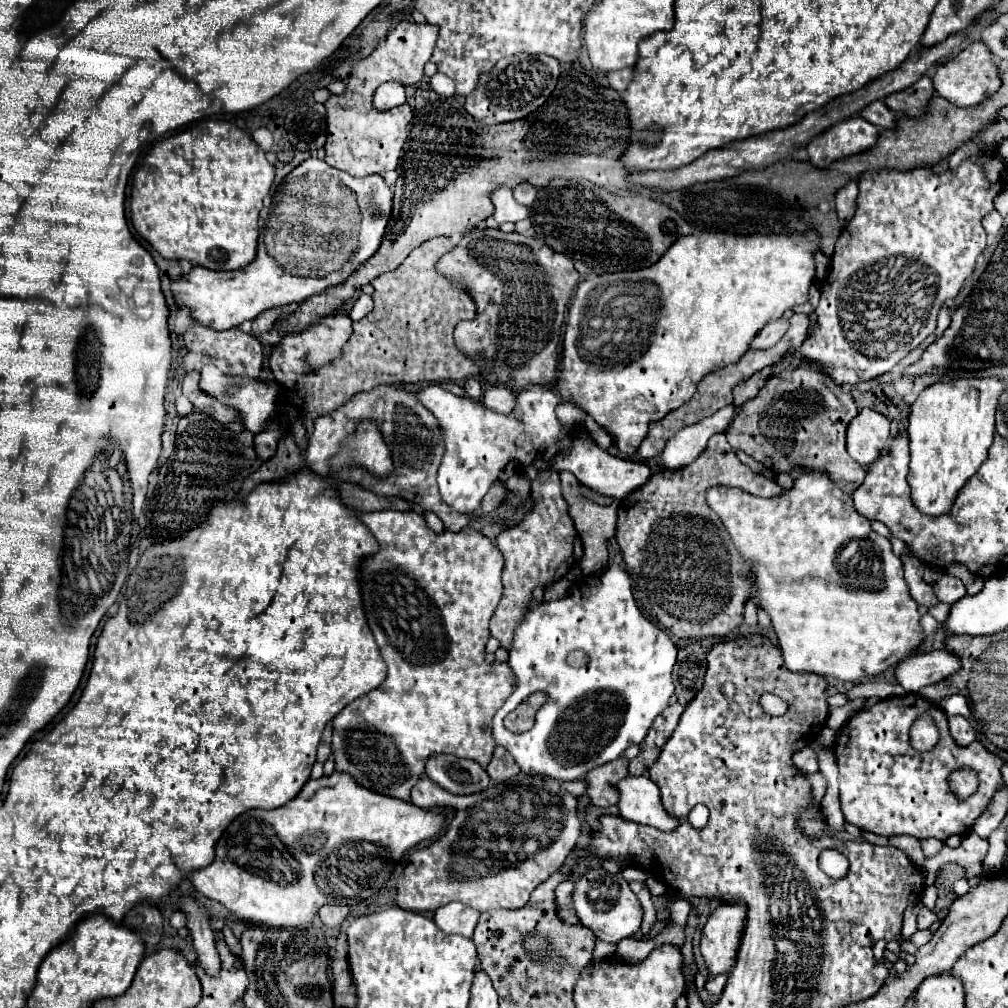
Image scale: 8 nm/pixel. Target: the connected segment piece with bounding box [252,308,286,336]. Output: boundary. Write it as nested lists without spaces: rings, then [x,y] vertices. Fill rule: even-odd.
[[[272,308],[272,310],[262,312],[262,316],[258,316],[258,318],[252,322],[252,334],[254,334],[254,336],[260,336],[260,334],[272,330],[274,322],[276,322],[278,318],[282,318],[284,314],[286,314],[284,308]]]

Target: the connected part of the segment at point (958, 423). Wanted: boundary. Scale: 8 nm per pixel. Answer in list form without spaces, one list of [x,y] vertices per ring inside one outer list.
[[[998,376],[990,378],[956,378],[952,382],[936,382],[926,386],[910,408],[910,474],[914,504],[928,516],[946,514],[958,490],[978,472],[988,456],[994,440],[994,416],[998,396],[1006,390],[1006,382]]]

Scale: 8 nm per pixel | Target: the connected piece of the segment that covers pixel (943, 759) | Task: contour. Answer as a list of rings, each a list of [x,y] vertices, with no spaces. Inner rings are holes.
[[[904,694],[904,696],[896,696],[896,698],[884,698],[884,700],[878,700],[876,704],[872,704],[868,710],[854,714],[848,720],[848,724],[840,730],[840,734],[836,738],[834,754],[836,754],[838,768],[840,768],[838,782],[840,782],[840,804],[842,804],[844,820],[862,830],[880,834],[880,836],[910,834],[920,840],[938,838],[942,842],[952,834],[964,836],[966,832],[972,830],[972,824],[976,822],[976,818],[988,808],[994,794],[1004,786],[1002,766],[1006,762],[1000,756],[988,752],[982,746],[982,742],[978,742],[978,740],[970,746],[954,744],[954,740],[948,732],[946,714],[936,704],[930,704],[930,700],[926,700],[920,694]],[[922,714],[930,714],[940,732],[938,744],[928,752],[918,752],[910,744],[910,728],[912,728],[914,720]],[[962,768],[970,768],[978,776],[978,790],[968,800],[960,800],[950,790],[950,784],[948,784],[950,774],[956,770],[962,770]]]

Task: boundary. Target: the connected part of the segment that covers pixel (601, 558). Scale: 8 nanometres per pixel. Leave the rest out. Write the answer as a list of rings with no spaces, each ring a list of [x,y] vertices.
[[[562,470],[560,472],[560,482],[562,482],[562,492],[564,492],[564,498],[568,502],[568,510],[570,510],[570,516],[574,518],[574,526],[582,538],[582,548],[584,548],[584,556],[580,560],[580,568],[582,572],[588,576],[588,574],[596,574],[596,572],[602,572],[606,568],[606,562],[608,562],[608,548],[606,548],[606,540],[612,538],[616,534],[616,512],[618,512],[618,500],[612,502],[610,506],[600,506],[588,498],[584,498],[580,494],[580,484],[578,484],[578,478],[574,478],[570,472]]]

